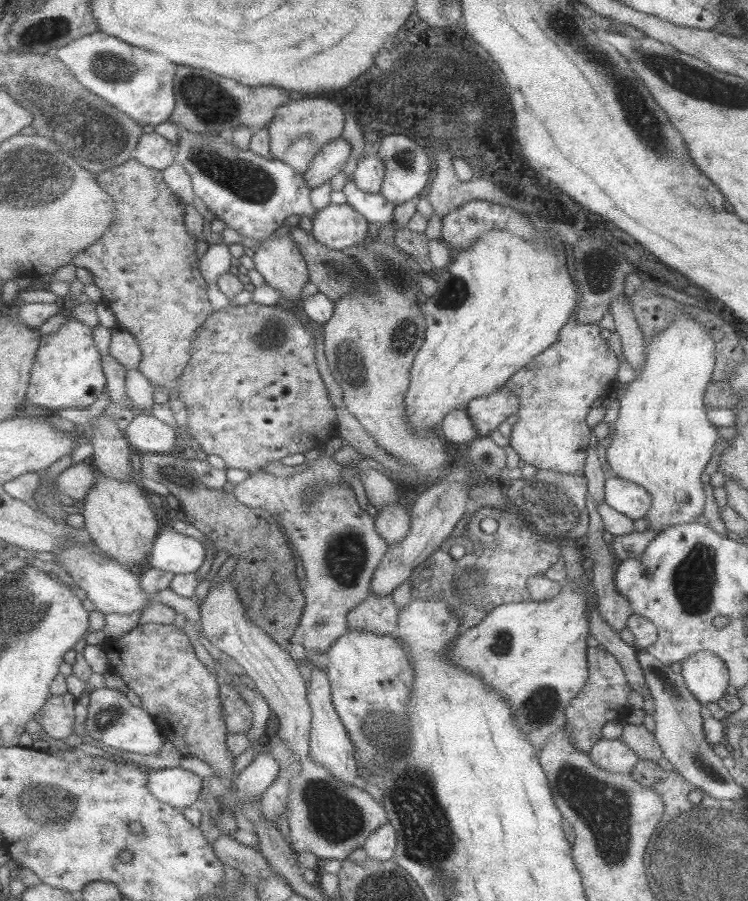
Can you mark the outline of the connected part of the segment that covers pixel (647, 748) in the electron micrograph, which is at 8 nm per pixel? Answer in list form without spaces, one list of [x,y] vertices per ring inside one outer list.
[[[625,724],[618,738],[630,747],[638,760],[656,763],[662,757],[661,749],[654,739],[654,735],[649,733],[642,724]]]

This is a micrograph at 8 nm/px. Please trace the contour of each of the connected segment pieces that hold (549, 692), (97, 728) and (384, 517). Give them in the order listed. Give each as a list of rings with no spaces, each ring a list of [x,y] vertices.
[[[590,578],[585,581],[571,581],[562,584],[559,595],[541,602],[510,602],[497,606],[479,625],[465,629],[453,641],[449,650],[449,659],[453,665],[476,674],[485,680],[488,688],[509,698],[513,714],[517,714],[517,726],[529,734],[528,742],[537,750],[547,744],[548,739],[566,723],[564,708],[572,698],[577,696],[588,677],[587,646],[588,610],[596,604],[595,594],[591,588]]]
[[[103,687],[93,690],[89,694],[89,700],[85,729],[91,738],[104,743],[109,748],[119,748],[144,756],[153,756],[161,750],[167,738],[160,723],[143,706],[137,707],[131,704],[125,693]]]
[[[398,502],[390,504],[383,511],[378,512],[376,528],[389,545],[401,543],[411,531],[412,512],[407,512],[407,508]]]

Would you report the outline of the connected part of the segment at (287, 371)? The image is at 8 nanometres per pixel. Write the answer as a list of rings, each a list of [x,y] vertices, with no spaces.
[[[252,300],[246,305],[231,304],[223,310],[214,311],[212,316],[205,321],[205,324],[196,333],[191,350],[192,360],[189,361],[181,378],[174,385],[174,388],[179,386],[180,396],[187,410],[187,421],[191,436],[200,444],[207,456],[221,456],[226,460],[228,468],[246,470],[250,475],[253,475],[256,472],[263,471],[263,468],[269,462],[283,460],[289,454],[302,453],[305,455],[310,450],[319,447],[319,438],[317,436],[319,436],[321,430],[327,428],[327,424],[335,424],[334,436],[339,436],[337,430],[338,412],[335,412],[336,406],[330,397],[328,386],[321,376],[320,367],[316,361],[316,337],[313,335],[313,331],[309,329],[308,323],[301,322],[293,314],[289,305],[284,303],[267,306],[265,304],[257,304]]]

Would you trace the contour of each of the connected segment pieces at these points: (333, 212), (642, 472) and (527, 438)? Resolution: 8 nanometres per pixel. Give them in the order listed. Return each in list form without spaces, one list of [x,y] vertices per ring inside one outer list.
[[[331,203],[312,218],[312,235],[331,250],[362,245],[369,237],[369,221],[349,203]]]
[[[675,314],[675,320],[657,336],[646,342],[645,362],[635,380],[627,385],[627,391],[619,399],[617,418],[611,423],[611,437],[605,442],[607,466],[610,476],[633,482],[650,496],[649,510],[642,516],[647,521],[647,531],[663,530],[694,522],[702,515],[706,501],[703,482],[699,479],[717,442],[717,427],[706,417],[702,403],[715,362],[714,340],[703,332],[693,320],[683,314]]]
[[[567,321],[557,340],[512,374],[503,388],[520,401],[518,421],[512,425],[508,438],[518,460],[538,470],[583,475],[590,433],[585,416],[592,402],[605,392],[607,383],[616,376],[618,361],[599,337],[597,323],[574,321]]]

